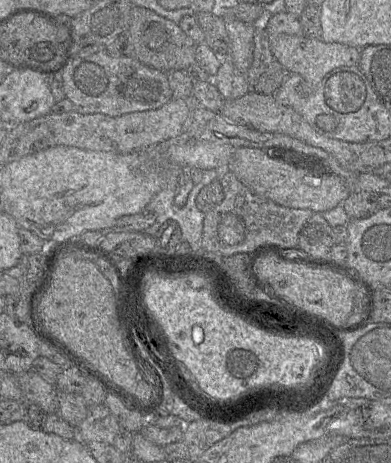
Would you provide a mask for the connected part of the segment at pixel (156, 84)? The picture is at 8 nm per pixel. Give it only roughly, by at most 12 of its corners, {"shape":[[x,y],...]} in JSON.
{"shape":[[104,48],[61,72],[81,114],[157,109],[167,74]]}

